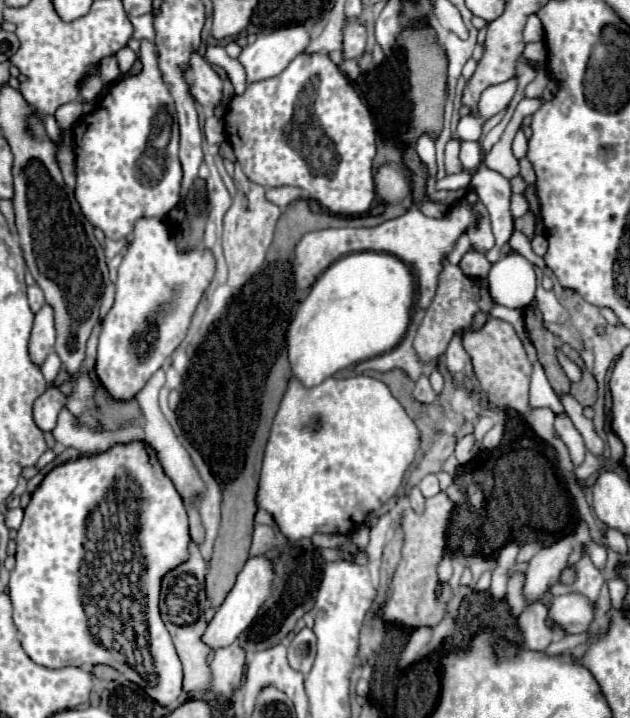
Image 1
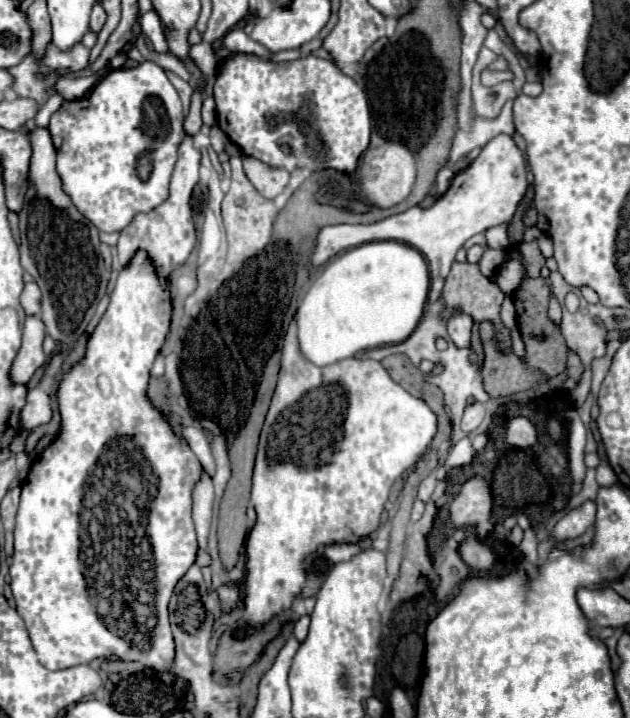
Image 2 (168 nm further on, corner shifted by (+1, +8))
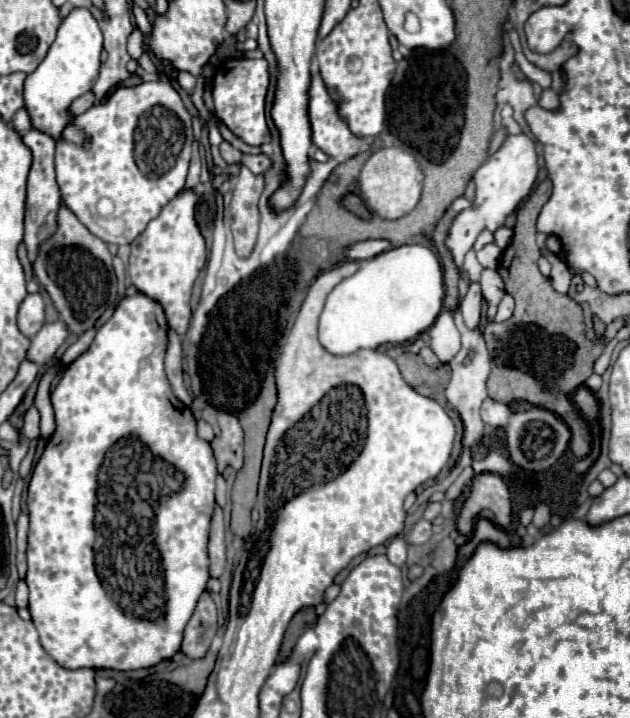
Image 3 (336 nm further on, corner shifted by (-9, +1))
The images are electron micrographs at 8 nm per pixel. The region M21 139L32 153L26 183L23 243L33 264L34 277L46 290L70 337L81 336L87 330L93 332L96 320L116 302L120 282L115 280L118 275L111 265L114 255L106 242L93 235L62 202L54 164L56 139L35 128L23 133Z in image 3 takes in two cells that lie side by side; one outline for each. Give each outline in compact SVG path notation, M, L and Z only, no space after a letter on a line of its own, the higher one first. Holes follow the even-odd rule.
M35 128L29 130L27 133L23 133L21 139L32 153L32 163L26 183L23 240L24 245L27 247L28 258L32 263L36 260L38 246L41 241L51 237L51 234L56 230L56 216L62 197L59 185L56 182L56 169L54 164L56 139L50 134L46 134Z
M61 201L56 230L39 244L32 267L34 277L46 290L70 337L81 336L87 330L93 332L96 320L116 302L120 282L115 280L118 275L113 272L113 258L106 242L93 235Z

